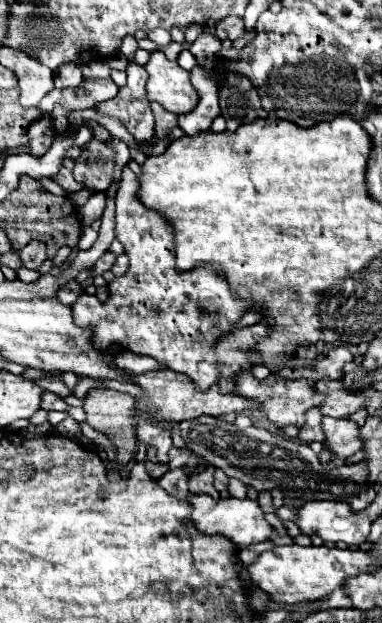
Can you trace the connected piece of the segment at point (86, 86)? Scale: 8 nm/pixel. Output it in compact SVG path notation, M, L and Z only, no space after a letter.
M85 79L78 88L52 89L41 100L38 108L46 115L52 112L56 103L61 103L69 111L87 109L93 107L93 103L115 97L117 91L119 87L111 79Z

